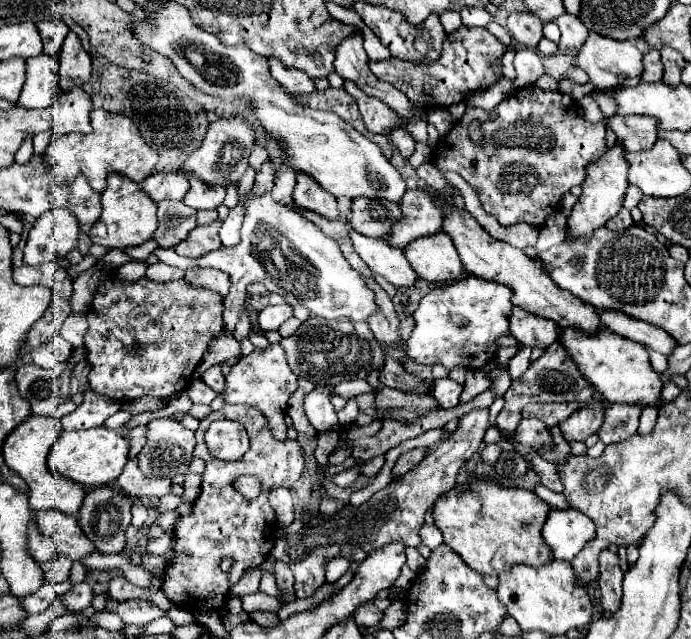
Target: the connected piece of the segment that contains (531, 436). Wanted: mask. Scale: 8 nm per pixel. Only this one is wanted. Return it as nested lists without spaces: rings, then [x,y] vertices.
[[[529,418],[529,420],[519,422],[519,426],[513,432],[511,440],[519,442],[519,444],[529,444],[537,450],[541,444],[551,444],[551,434],[549,434],[547,426],[541,424],[541,420]]]

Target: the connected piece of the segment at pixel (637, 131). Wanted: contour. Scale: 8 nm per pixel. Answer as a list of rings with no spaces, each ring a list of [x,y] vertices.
[[[617,114],[607,120],[607,126],[617,134],[627,152],[649,150],[657,142],[657,120],[653,116],[623,116]]]

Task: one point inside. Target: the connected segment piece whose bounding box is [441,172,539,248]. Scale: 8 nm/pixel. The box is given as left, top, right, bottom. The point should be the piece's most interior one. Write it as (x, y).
(522, 235)

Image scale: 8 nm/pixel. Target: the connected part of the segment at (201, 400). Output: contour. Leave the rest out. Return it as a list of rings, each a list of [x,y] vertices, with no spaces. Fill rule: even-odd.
[[[201,378],[191,380],[187,392],[189,392],[193,404],[211,404],[217,398],[217,392],[213,388],[209,388]]]

